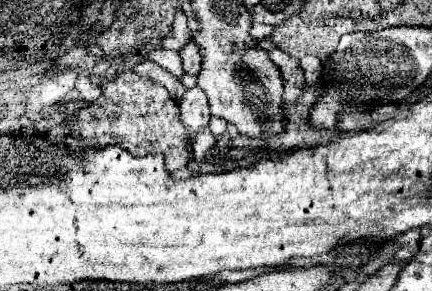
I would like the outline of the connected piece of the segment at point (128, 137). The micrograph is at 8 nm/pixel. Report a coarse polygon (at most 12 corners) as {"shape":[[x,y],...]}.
{"shape":[[126,70],[76,112],[64,146],[188,162],[178,104]]}

